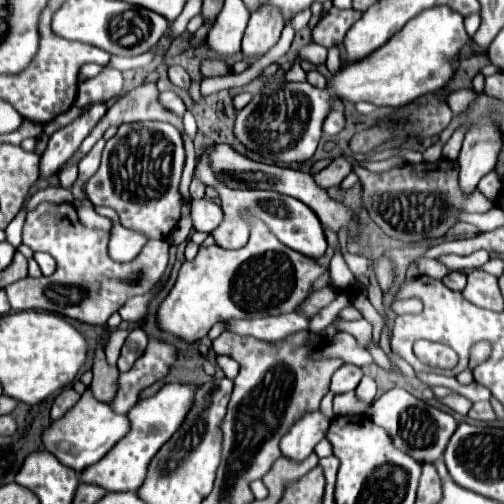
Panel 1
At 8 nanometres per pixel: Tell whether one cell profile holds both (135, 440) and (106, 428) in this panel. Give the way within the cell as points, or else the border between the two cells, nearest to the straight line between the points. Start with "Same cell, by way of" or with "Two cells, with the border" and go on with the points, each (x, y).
Two cells, with the border (79, 474), (84, 469), (98, 463), (112, 447), (116, 446), (116, 443), (122, 437), (128, 434), (129, 421), (127, 415)

